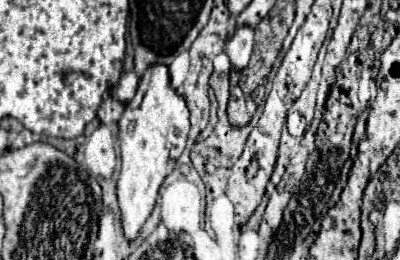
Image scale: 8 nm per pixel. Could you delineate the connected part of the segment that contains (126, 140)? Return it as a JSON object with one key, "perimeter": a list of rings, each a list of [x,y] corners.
{"perimeter":[[[152,66],[146,70],[138,84],[138,92],[118,122],[120,138],[120,176],[116,182],[116,196],[120,206],[122,230],[128,242],[134,242],[154,210],[158,190],[164,178],[176,168],[176,160],[184,152],[186,136],[190,130],[188,106],[184,98],[172,90],[166,66]]]}

